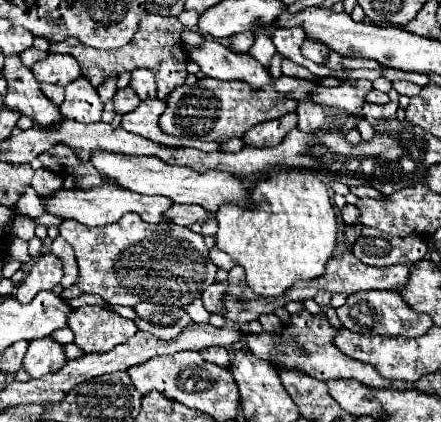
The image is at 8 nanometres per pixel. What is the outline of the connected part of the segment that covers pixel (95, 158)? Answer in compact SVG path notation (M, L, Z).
M91 151L91 163L93 167L97 167L99 175L105 181L113 181L141 195L163 195L177 204L201 205L211 213L215 213L221 203L237 203L237 205L249 203L247 201L249 193L243 187L243 183L223 171L207 171L205 175L199 175L189 167L161 163L161 159L157 157L133 157L133 155L121 155L109 151Z

